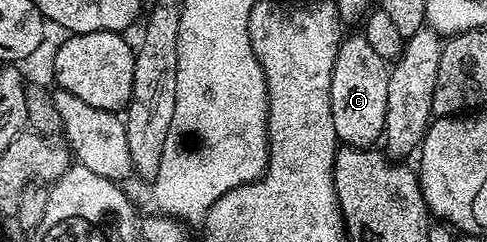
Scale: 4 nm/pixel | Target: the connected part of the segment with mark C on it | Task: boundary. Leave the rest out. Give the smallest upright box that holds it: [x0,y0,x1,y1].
[330,33,389,147]

